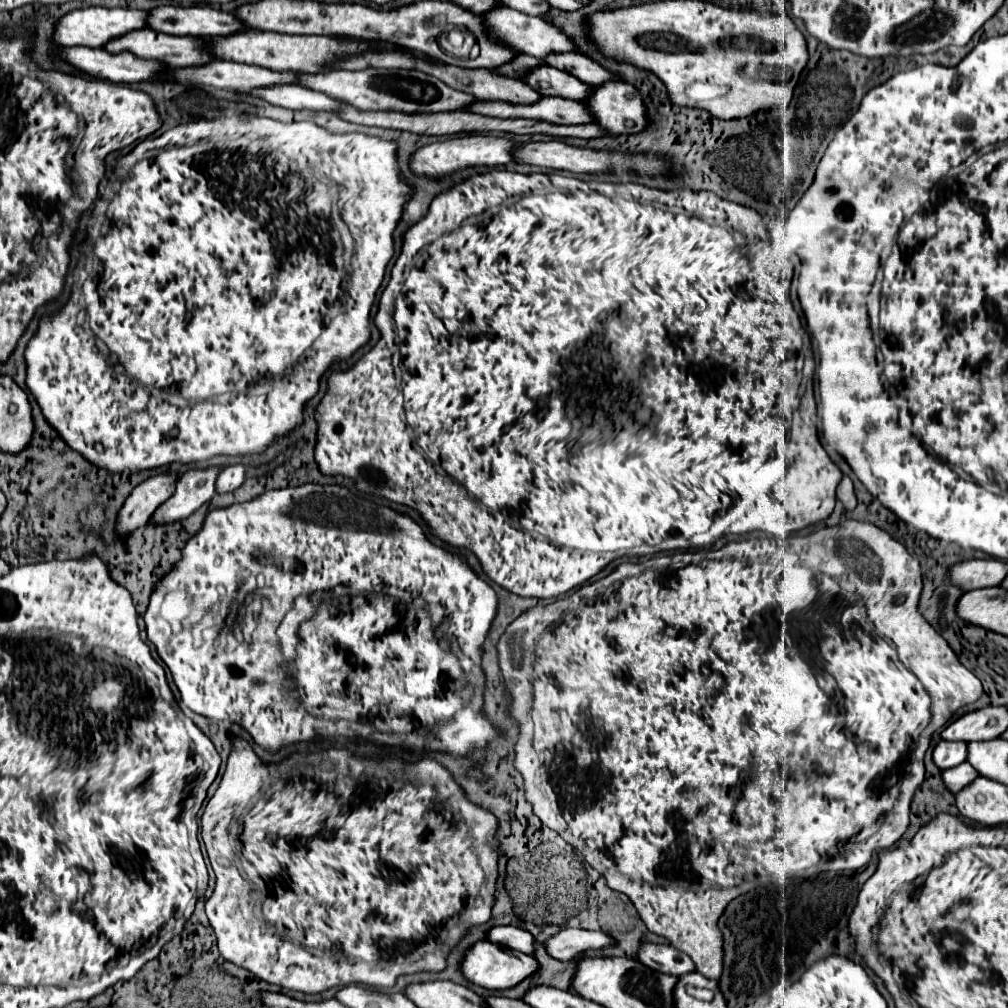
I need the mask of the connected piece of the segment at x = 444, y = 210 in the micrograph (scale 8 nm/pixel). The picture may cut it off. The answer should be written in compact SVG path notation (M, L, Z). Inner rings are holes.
M493 170L487 174L475 174L473 178L457 184L453 190L443 192L433 200L433 206L429 214L413 224L405 234L403 234L403 246L401 254L391 270L391 282L381 294L379 302L379 312L375 316L375 324L381 332L379 342L365 352L351 368L347 370L335 370L327 378L327 390L325 396L321 398L319 406L315 408L315 420L317 420L317 442L315 442L315 462L317 468L323 476L345 476L353 480L355 490L363 492L373 498L385 498L389 502L397 502L403 506L413 508L419 512L419 516L425 520L425 524L431 528L431 532L441 538L443 542L455 546L455 548L467 548L471 550L481 566L483 572L501 588L509 590L511 594L523 596L523 598L557 598L571 588L579 586L581 582L589 580L597 572L601 572L609 562L617 558L634 558L638 556L647 556L647 554L657 554L657 552L667 552L667 550L679 550L679 548L710 548L721 536L725 534L747 534L747 532L765 532L777 538L787 538L789 534L803 530L815 522L821 522L829 518L829 514L835 508L835 488L841 482L843 473L837 465L830 459L825 450L819 450L819 434L817 430L811 430L811 426L795 426L791 422L791 408L799 404L797 392L801 384L801 370L803 370L803 356L801 356L801 334L793 328L791 324L791 314L793 314L793 304L791 304L791 280L793 280L793 266L789 264L775 264L771 256L771 240L767 234L767 226L763 224L761 214L755 210L721 200L713 192L691 192L691 190L651 190L641 184L605 184L605 182L583 182L559 174L517 174L509 170ZM397 316L397 332L399 332L399 341L394 330L393 318ZM401 352L401 372L403 372L403 392L401 384L393 384L395 378L394 368L392 365L392 355ZM411 426L415 430L417 437L415 444L420 448L415 450L411 442ZM424 457L432 463L437 463L441 458L443 472L439 474L433 464L429 464Z

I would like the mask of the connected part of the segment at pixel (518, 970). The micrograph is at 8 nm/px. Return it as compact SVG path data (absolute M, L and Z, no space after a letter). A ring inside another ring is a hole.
M489 940L477 942L465 956L463 960L463 974L467 980L471 980L473 984L479 984L487 990L507 990L517 986L519 982L523 982L525 978L533 976L539 970L539 962L535 962L533 956L493 944Z

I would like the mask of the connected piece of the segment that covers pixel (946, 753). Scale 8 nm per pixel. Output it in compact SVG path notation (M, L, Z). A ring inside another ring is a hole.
M941 740L935 746L933 760L935 760L935 764L941 770L959 766L961 762L967 760L967 742L947 742L947 740Z

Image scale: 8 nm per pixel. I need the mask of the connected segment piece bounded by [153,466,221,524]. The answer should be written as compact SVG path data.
M209 466L203 470L187 470L179 482L175 494L163 502L155 514L155 522L177 522L199 510L205 502L209 502L215 494L215 480L219 476L221 468L219 466Z

